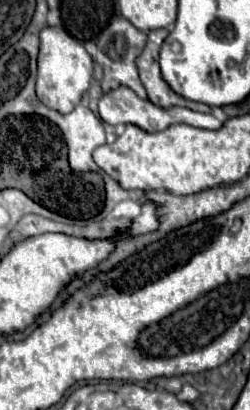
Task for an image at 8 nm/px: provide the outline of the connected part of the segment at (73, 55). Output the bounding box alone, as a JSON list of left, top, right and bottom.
[37,27,93,113]

